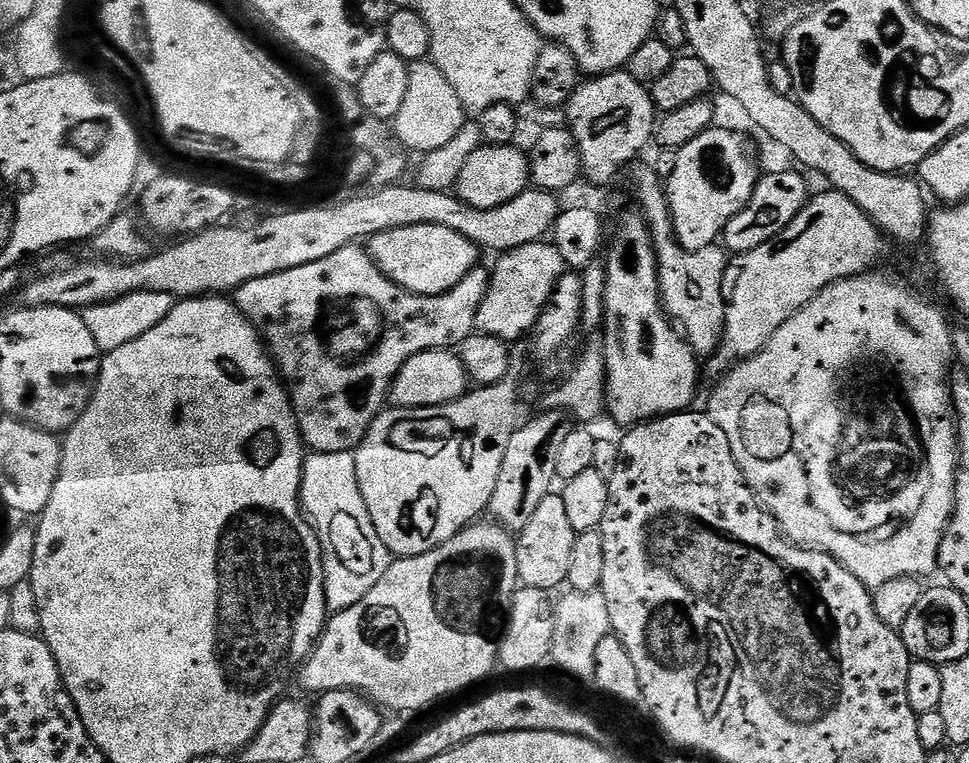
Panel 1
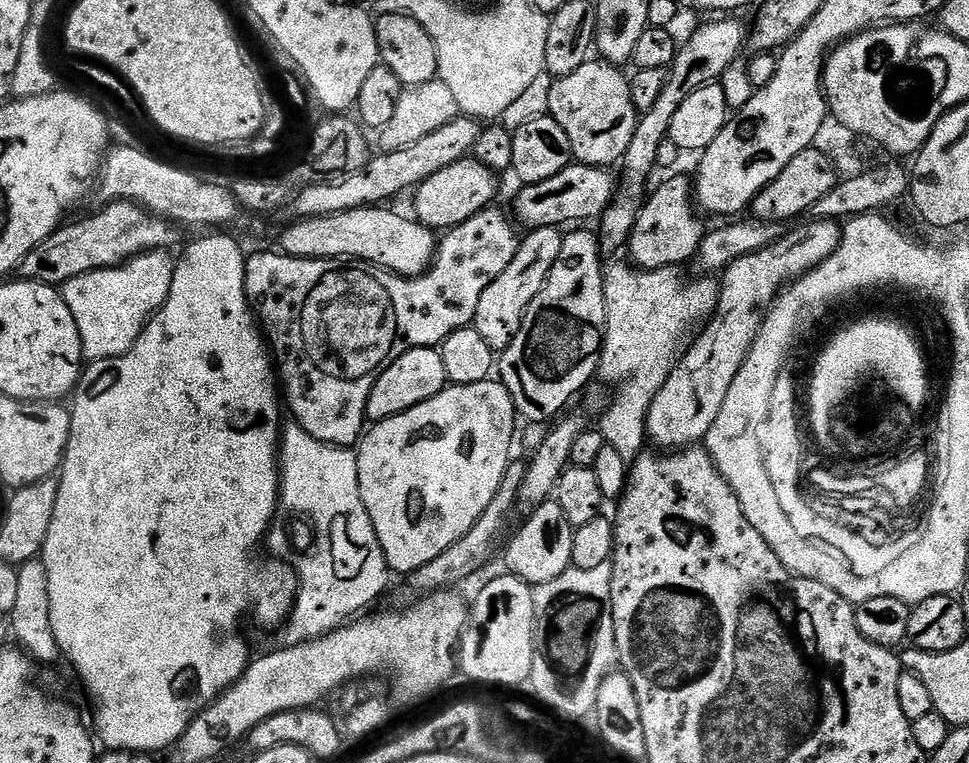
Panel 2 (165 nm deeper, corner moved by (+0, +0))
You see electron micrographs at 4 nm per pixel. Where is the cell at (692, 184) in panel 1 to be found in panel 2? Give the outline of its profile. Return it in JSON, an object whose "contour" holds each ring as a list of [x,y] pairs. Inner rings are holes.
{"contour":[[[672,176],[656,193],[645,199],[634,222],[634,230],[628,237],[627,251],[632,251],[631,259],[639,269],[654,269],[684,266],[695,257],[700,243],[704,241],[706,228],[700,225],[696,217],[697,205],[694,203],[694,188],[684,176]],[[636,259],[636,260],[635,260]]]}

